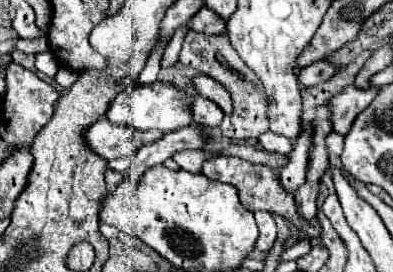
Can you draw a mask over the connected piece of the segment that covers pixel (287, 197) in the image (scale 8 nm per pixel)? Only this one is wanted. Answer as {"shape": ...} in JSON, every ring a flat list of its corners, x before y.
{"shape":[[217,155,209,161,205,161,201,165,201,173,209,179,215,179,215,181,221,181,221,183,229,183,233,187,237,187,239,191,239,199,241,199,241,205,249,211,267,211,267,213,273,213,273,215,281,215,285,217,289,223,293,223,303,235,307,235,311,241,319,241,321,237,321,223,319,219,315,217,313,221,307,221,303,219,299,213,297,213,297,205,295,205,295,199,289,191,285,191,285,187,279,183,277,175,265,167,265,165,253,165,249,161,241,161,239,157,225,157,225,155]]}

